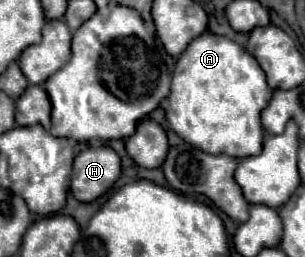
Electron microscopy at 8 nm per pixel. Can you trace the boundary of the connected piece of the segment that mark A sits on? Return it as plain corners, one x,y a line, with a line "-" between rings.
206,31
202,33
202,37
196,37
186,47
186,53
182,53
182,57
176,63
176,69
172,73
172,91
168,97
166,119
170,129
178,137
202,149
204,153
210,153
210,155
226,153
236,159
250,157
262,151
264,129
260,123
260,111
268,105
270,97
272,97
272,89
266,85
266,75
256,63
256,59
238,43

